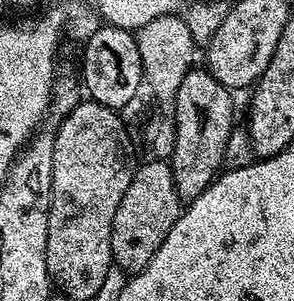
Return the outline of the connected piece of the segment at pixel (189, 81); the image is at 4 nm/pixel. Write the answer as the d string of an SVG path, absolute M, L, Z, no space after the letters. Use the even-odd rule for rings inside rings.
M190 69L176 95L176 141L169 160L176 191L190 203L210 186L224 166L227 139L235 126L232 92L207 69Z

